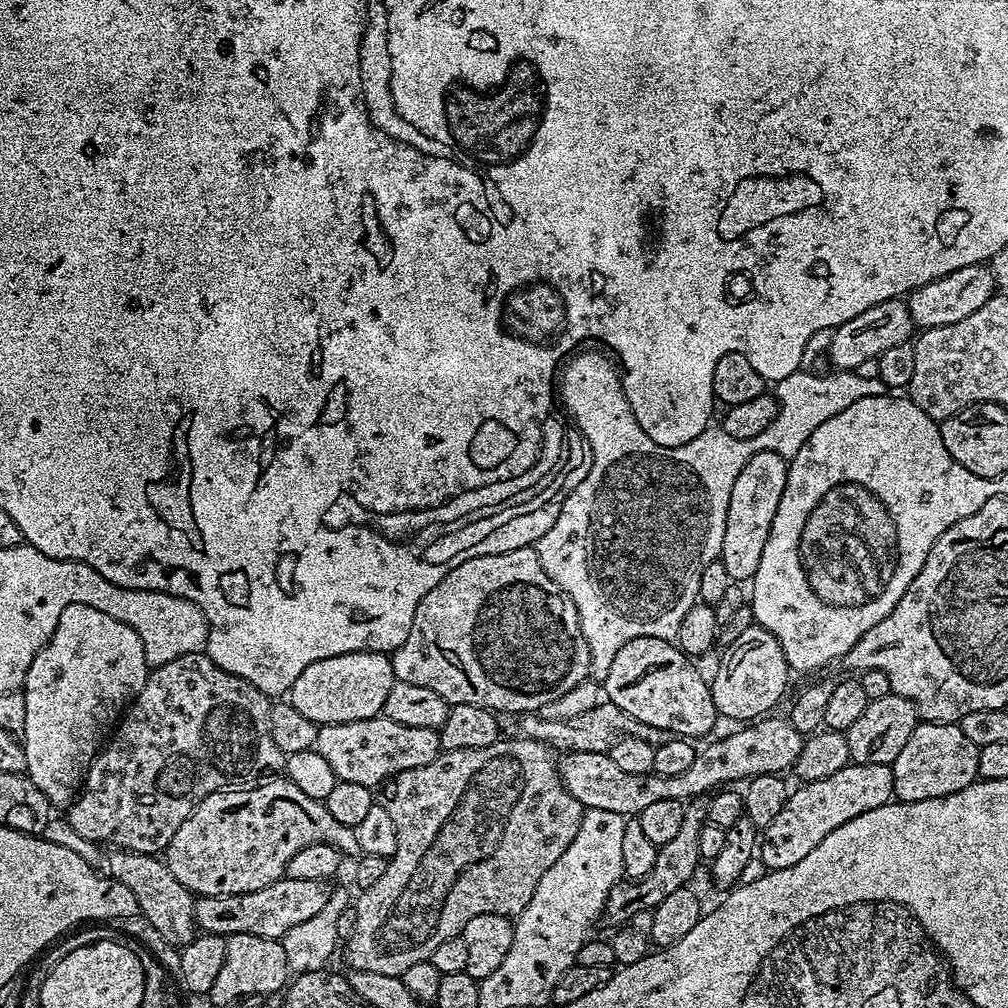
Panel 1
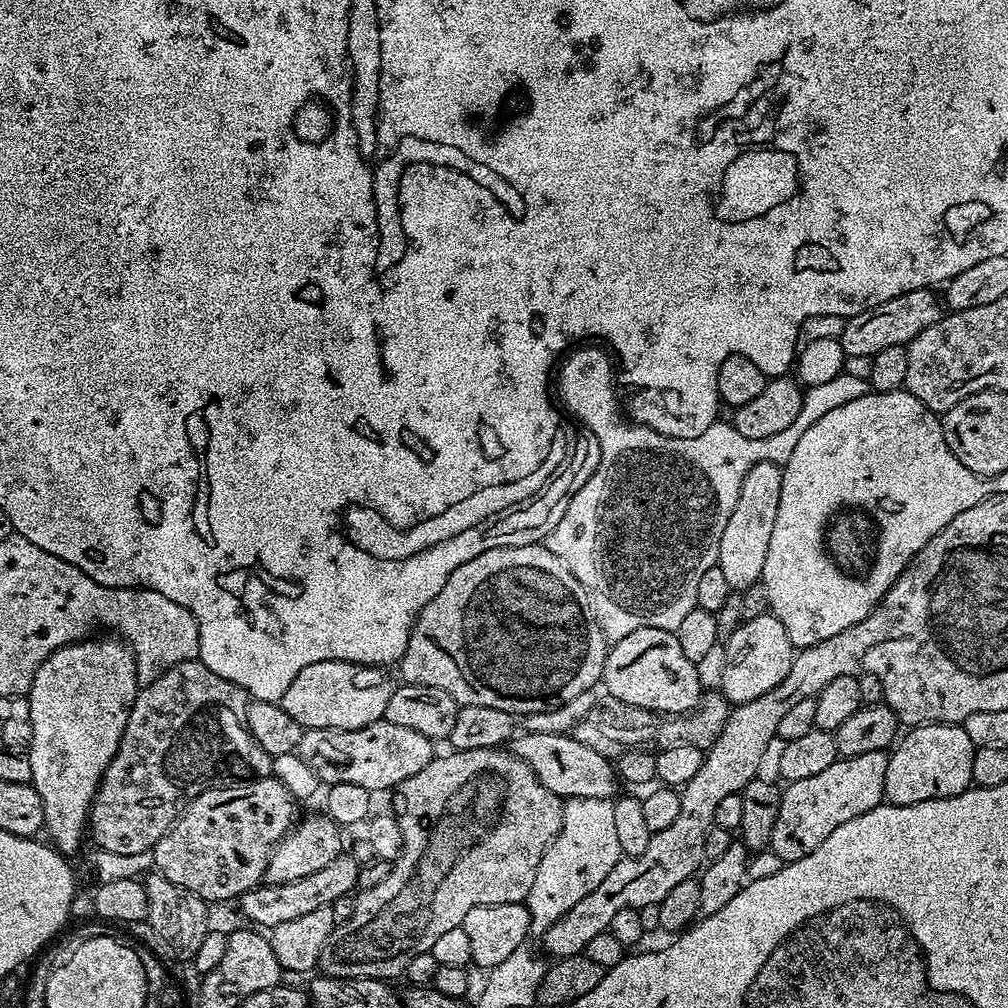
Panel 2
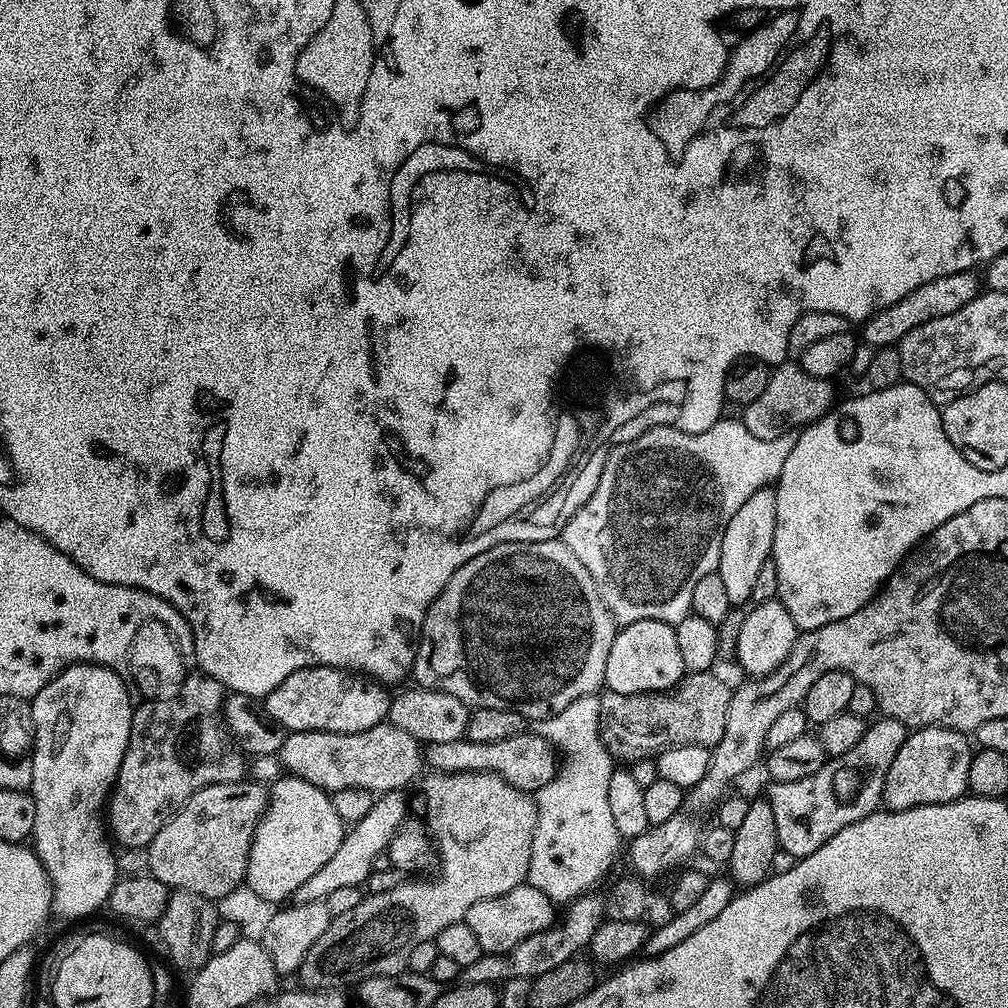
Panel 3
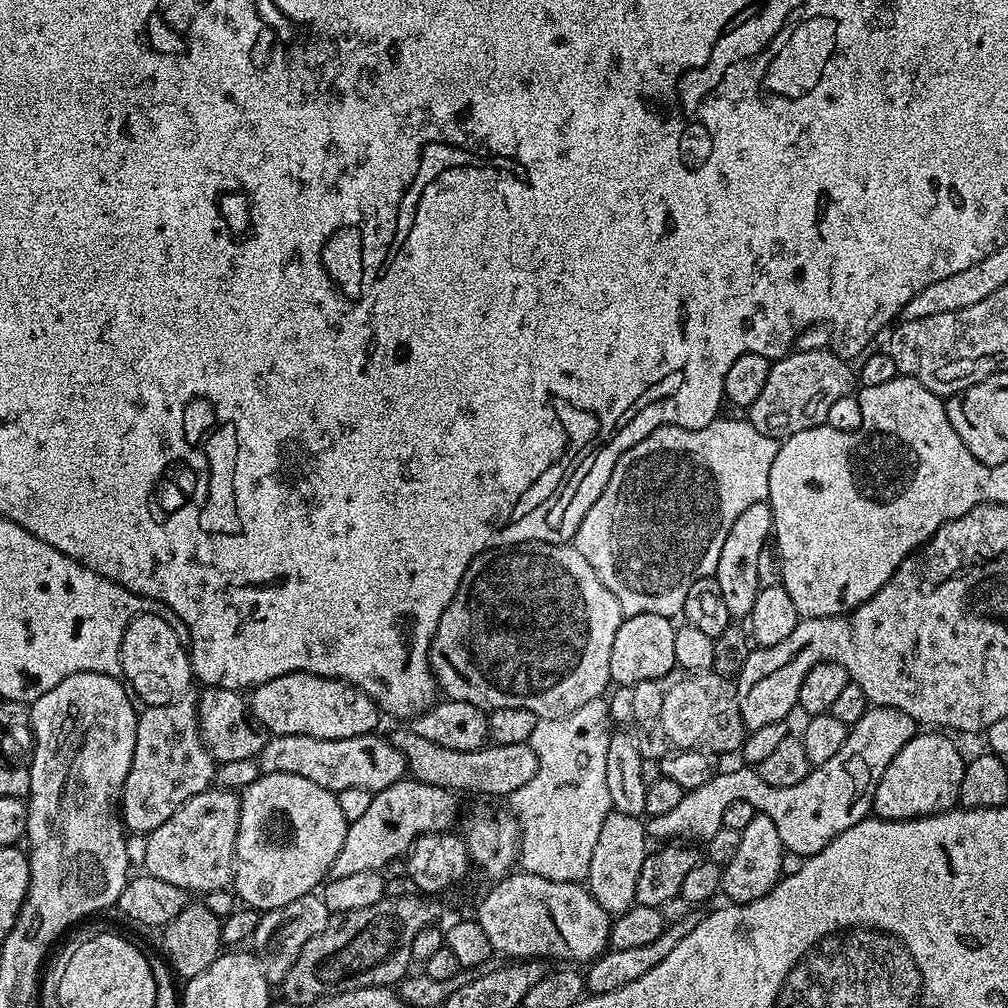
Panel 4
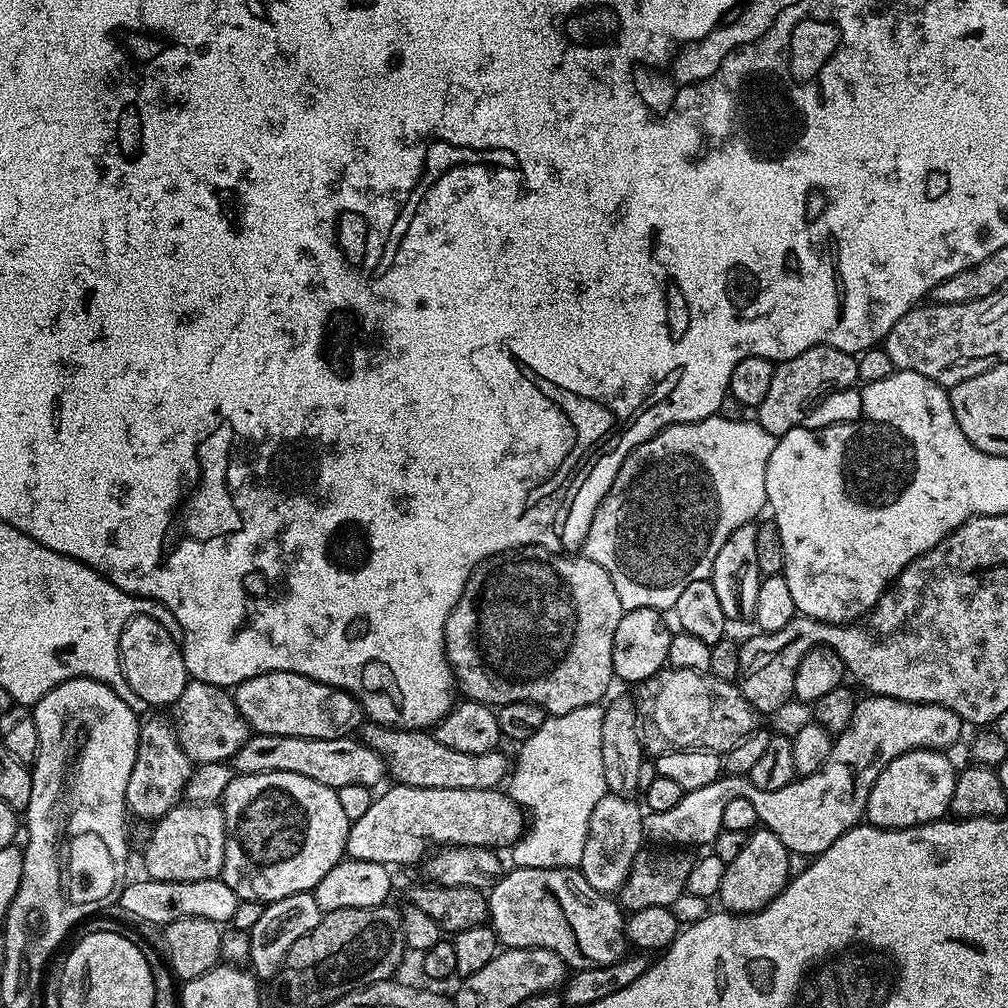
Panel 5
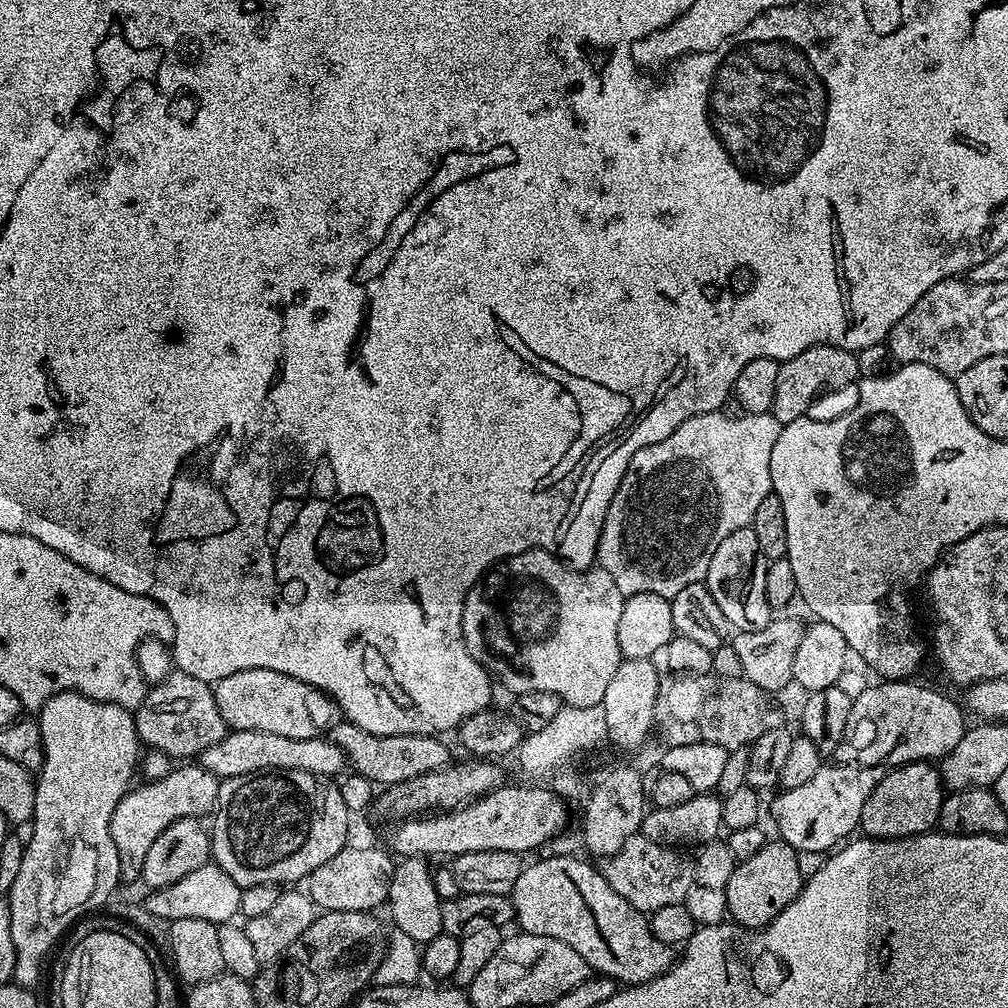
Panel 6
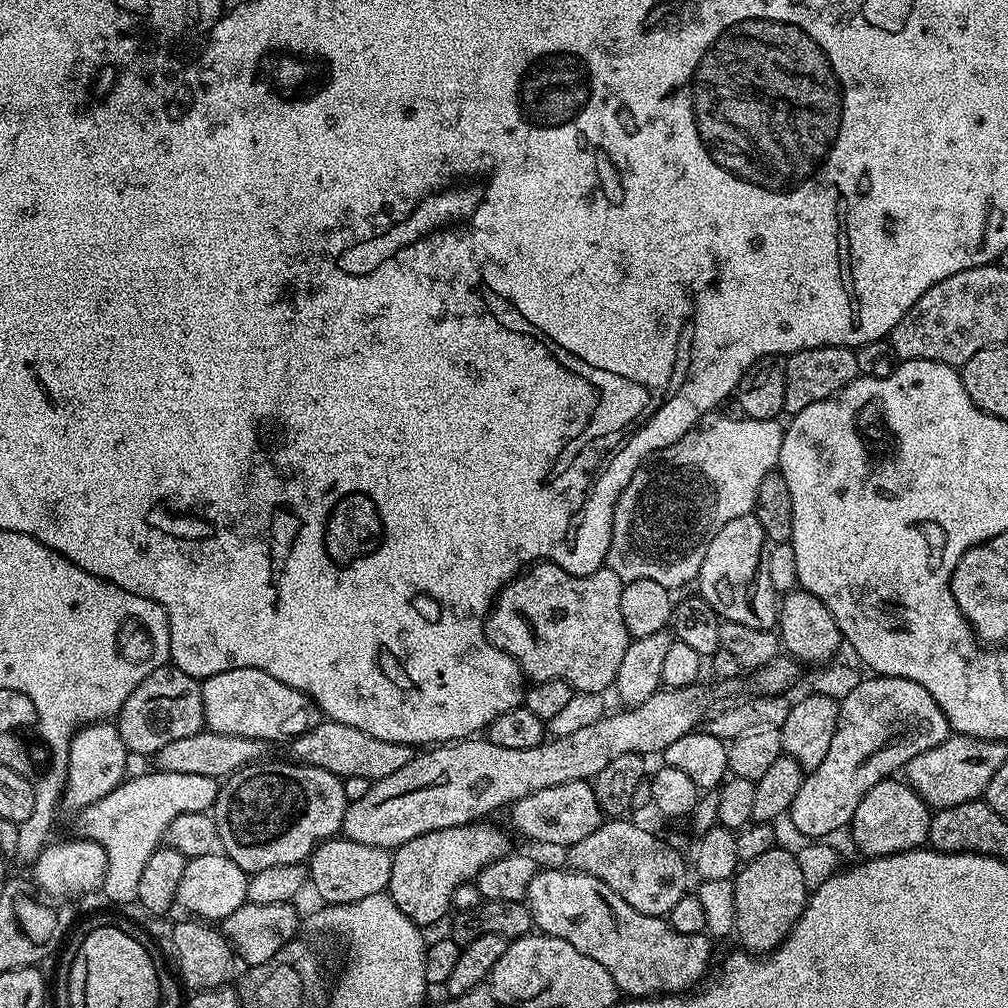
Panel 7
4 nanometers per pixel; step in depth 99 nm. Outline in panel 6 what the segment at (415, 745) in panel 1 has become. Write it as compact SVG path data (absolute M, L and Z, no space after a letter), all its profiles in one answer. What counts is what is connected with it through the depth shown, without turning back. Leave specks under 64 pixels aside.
M266 730L229 731L222 742L206 746L206 750L200 753L198 762L221 780L238 778L242 774L278 770L306 770L310 774L336 778L346 768L342 750L338 750L338 746L334 746L330 738L285 738L282 734L266 734Z

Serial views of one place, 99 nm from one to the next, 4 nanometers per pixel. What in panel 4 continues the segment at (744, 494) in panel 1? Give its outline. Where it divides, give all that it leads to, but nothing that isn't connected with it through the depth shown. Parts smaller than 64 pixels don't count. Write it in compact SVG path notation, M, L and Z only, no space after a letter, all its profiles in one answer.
M767 502L755 504L750 506L750 510L742 510L742 514L738 514L734 526L730 526L730 534L726 534L726 542L722 542L715 577L718 586L722 586L726 610L730 610L734 618L747 618L752 613L754 598L761 589L758 582L758 553L769 543L772 531L772 507Z

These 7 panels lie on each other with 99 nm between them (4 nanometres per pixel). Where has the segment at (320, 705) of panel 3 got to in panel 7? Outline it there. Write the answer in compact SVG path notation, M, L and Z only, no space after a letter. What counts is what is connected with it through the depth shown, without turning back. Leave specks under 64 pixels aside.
M222 670L222 674L203 677L200 689L204 727L209 732L265 742L291 742L311 728L318 716L317 709L305 692L294 690L294 686L286 686L286 682L278 682L278 678L266 674L266 670Z

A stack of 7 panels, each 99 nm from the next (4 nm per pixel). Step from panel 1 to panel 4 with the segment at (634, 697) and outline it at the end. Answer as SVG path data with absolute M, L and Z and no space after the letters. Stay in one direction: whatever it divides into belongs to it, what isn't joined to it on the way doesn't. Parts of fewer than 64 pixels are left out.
M662 614L629 616L614 634L614 647L610 650L610 674L616 686L644 686L660 680L676 668L674 634L677 625Z

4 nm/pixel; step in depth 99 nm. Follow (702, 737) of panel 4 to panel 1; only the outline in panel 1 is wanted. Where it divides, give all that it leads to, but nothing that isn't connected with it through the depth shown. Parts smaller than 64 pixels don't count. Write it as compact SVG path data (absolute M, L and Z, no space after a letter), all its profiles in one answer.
M599 702L592 710L587 710L580 717L568 720L547 718L543 720L540 712L513 712L507 717L506 724L512 727L511 735L517 740L542 740L549 745L561 744L564 750L577 752L608 752L609 742L615 742L621 737L633 736L644 739L647 743L657 745L670 739L670 733L661 728L646 726L646 722L638 722L630 718L618 706L607 702Z

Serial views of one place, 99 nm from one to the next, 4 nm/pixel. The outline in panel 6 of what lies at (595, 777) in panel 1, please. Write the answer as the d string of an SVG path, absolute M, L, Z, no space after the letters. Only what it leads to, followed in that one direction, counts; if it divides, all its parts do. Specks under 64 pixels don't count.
M341 719L333 723L330 739L334 746L338 746L338 750L342 750L347 767L355 775L366 778L377 786L408 782L410 778L418 778L427 772L445 768L450 763L447 746L443 744L443 739L435 736L370 734L370 730L362 730L362 726L354 726L349 720Z

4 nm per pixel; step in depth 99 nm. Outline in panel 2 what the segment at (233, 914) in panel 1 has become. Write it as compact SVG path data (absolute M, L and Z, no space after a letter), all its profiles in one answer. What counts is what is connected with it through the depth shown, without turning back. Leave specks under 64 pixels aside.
M341 854L334 858L334 862L330 862L330 866L318 870L318 874L306 874L306 878L298 878L285 884L265 883L263 886L257 886L239 897L238 905L240 904L241 910L244 911L245 918L253 920L248 922L261 929L271 930L281 922L291 922L293 918L303 918L314 910L331 908L335 900L349 895L356 888L360 870L361 865L357 864L355 856Z

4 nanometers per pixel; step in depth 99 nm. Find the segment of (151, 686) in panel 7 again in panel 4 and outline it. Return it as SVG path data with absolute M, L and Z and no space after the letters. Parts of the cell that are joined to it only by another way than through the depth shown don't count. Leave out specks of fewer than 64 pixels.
M204 686L199 690L200 696L195 697L196 717L200 723L200 737L213 760L220 764L229 764L257 757L268 741L269 733L264 731L262 722L252 716L249 701L245 697L243 700L240 697L243 695L234 688Z

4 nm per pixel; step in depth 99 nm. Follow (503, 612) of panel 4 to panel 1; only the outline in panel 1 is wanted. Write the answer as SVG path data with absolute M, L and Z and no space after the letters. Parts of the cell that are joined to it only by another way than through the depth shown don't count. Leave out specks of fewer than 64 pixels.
M532 546L510 550L502 554L470 558L466 562L462 562L462 566L450 570L450 574L446 574L446 578L442 578L442 582L438 582L438 586L434 586L434 590L430 590L430 594L426 594L426 598L422 598L422 602L418 602L418 610L414 610L414 622L406 634L406 642L402 642L402 646L391 653L391 657L392 669L397 680L410 682L413 686L426 686L426 690L434 690L434 694L441 696L449 706L473 704L491 708L497 714L540 712L544 710L544 707L547 709L555 699L562 697L567 691L589 679L592 670L590 646L582 634L576 604L548 577L546 570L542 570L542 562L538 558L535 547Z

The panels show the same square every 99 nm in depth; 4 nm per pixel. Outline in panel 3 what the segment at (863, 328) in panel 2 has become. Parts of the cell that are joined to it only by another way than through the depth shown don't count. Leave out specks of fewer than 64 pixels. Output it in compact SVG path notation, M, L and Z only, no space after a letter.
M975 271L934 278L934 282L926 282L926 286L918 286L918 290L910 290L910 294L906 294L906 298L898 298L894 306L886 306L874 313L870 319L863 321L864 340L872 350L899 345L901 338L910 334L914 326L922 326L922 322L930 322L934 318L946 318L946 314L962 310L962 306L966 306L966 302L979 296L981 291L982 280Z

